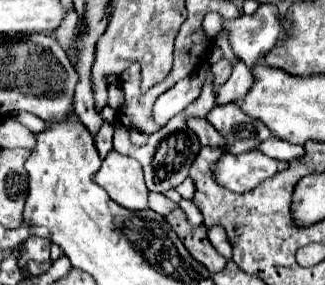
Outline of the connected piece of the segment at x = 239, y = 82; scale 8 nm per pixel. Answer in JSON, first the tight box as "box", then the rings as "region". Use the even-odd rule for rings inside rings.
{"box":[217,62,253,104],"region":[[[237,62],[231,78],[223,84],[223,88],[219,88],[217,104],[229,104],[229,102],[235,102],[237,98],[243,98],[251,88],[251,84],[253,84],[253,74],[243,62]]]}

